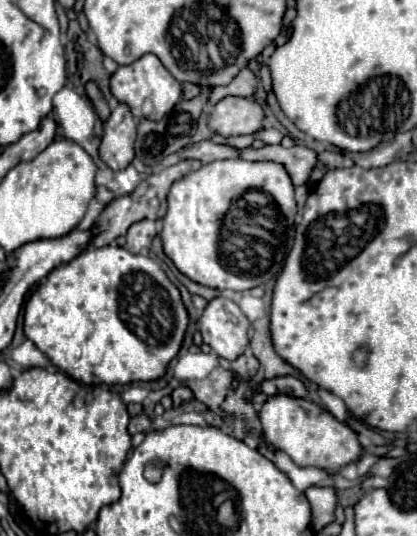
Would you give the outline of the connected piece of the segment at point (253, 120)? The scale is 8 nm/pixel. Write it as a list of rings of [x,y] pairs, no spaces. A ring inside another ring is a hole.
[[[227,96],[209,114],[209,128],[225,138],[255,134],[263,128],[265,112],[255,98]]]

